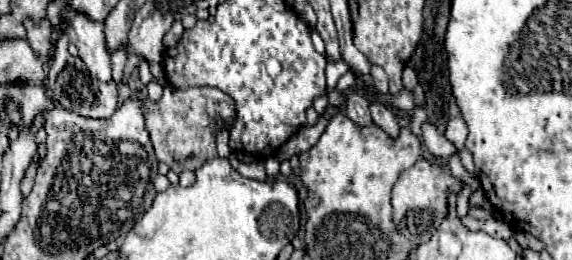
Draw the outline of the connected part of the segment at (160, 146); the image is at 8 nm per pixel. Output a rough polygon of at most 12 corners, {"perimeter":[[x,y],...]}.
{"perimeter":[[164,87],[142,103],[156,157],[178,175],[218,157],[236,121],[212,87]]}

